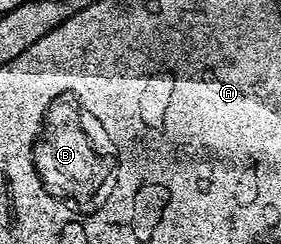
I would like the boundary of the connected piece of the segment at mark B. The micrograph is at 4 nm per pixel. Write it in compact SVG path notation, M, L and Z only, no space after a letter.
M58 94L49 101L36 145L32 147L32 163L45 191L59 196L65 203L88 208L97 201L102 187L109 181L110 170L104 167L103 156L92 147L80 114L82 107L72 94Z

